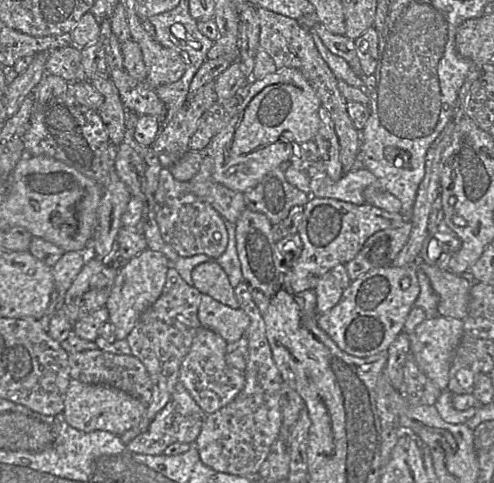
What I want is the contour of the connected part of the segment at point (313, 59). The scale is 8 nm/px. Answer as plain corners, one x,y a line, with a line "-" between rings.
257,7
257,13
260,25
260,49
270,55
278,69
295,68
308,80
318,95
322,107
329,112
334,123
340,145
340,159
343,173
346,174
352,171
357,167
357,156
361,147
361,132
353,125
347,112
348,101
338,88
337,78
321,57
312,38
312,32
302,26
298,20
275,13
271,10

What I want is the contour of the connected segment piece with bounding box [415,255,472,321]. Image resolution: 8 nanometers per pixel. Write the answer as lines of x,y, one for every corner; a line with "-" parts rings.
420,255
415,266
428,276
432,288
438,295
437,315
464,321
469,316
472,283
450,270
441,270
422,262

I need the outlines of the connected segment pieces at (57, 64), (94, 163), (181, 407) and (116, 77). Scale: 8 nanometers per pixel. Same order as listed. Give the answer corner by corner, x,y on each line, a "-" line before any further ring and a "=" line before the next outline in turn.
74,45
53,49
45,65
46,74
60,76
67,82
85,81
81,49
=
71,93
54,98
45,104
35,104
29,128
24,135
24,149
30,156
47,156
62,161
97,182
101,188
108,184
110,172
115,171
117,148
110,140
98,110
81,105
=
179,381
174,388
169,402
156,414
148,429
136,436
126,446
135,453
160,455
175,442
192,443
198,437
207,414
200,408
190,393
=
108,69
108,77
118,89
127,110
137,115
152,115
162,121
167,109
156,90
146,81
131,77
125,69

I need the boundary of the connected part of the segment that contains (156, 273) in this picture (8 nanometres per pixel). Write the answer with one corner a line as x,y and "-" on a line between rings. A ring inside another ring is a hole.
145,249
122,264
106,302
108,322
113,325
117,340
125,339
143,312
159,298
170,265
170,261
163,254
150,249

